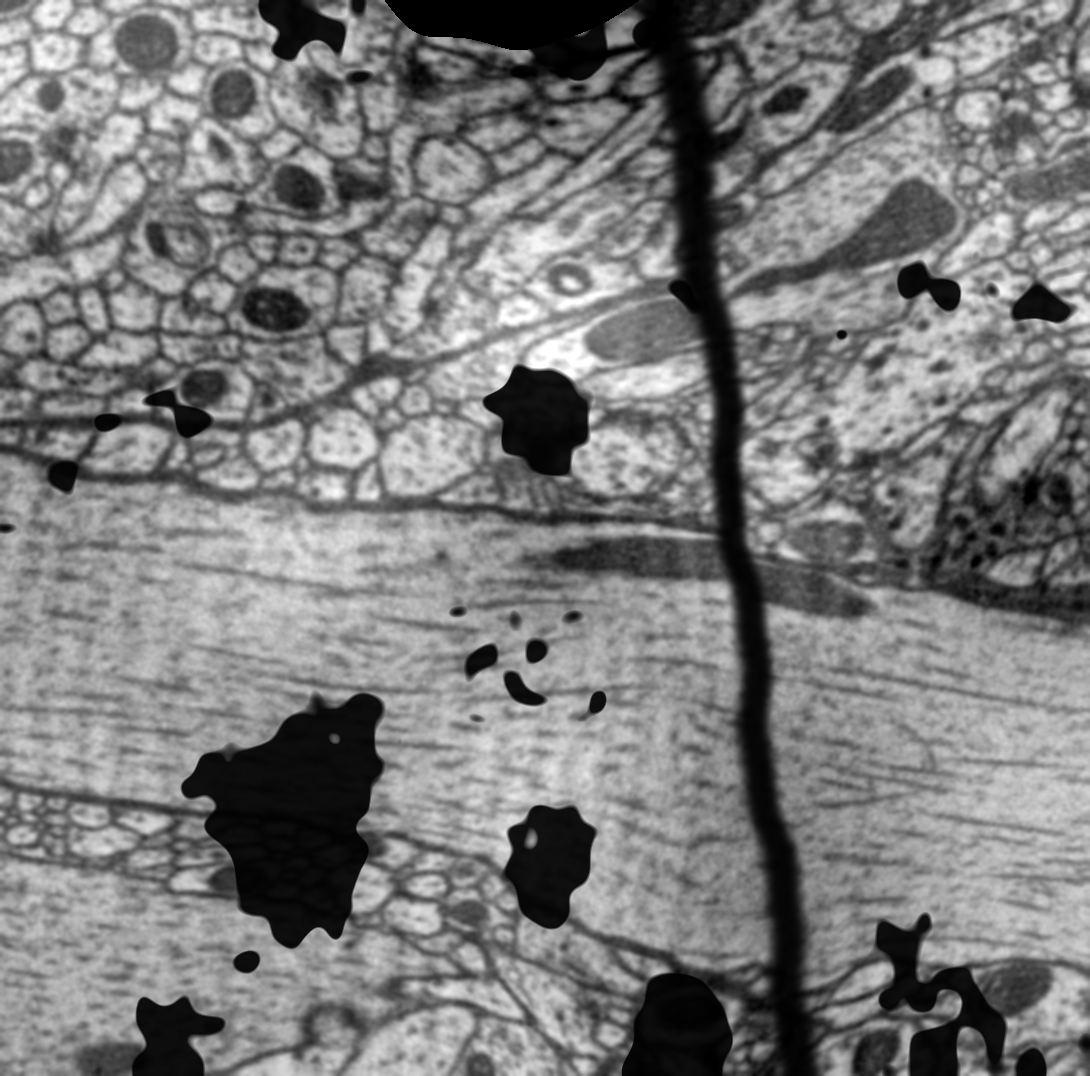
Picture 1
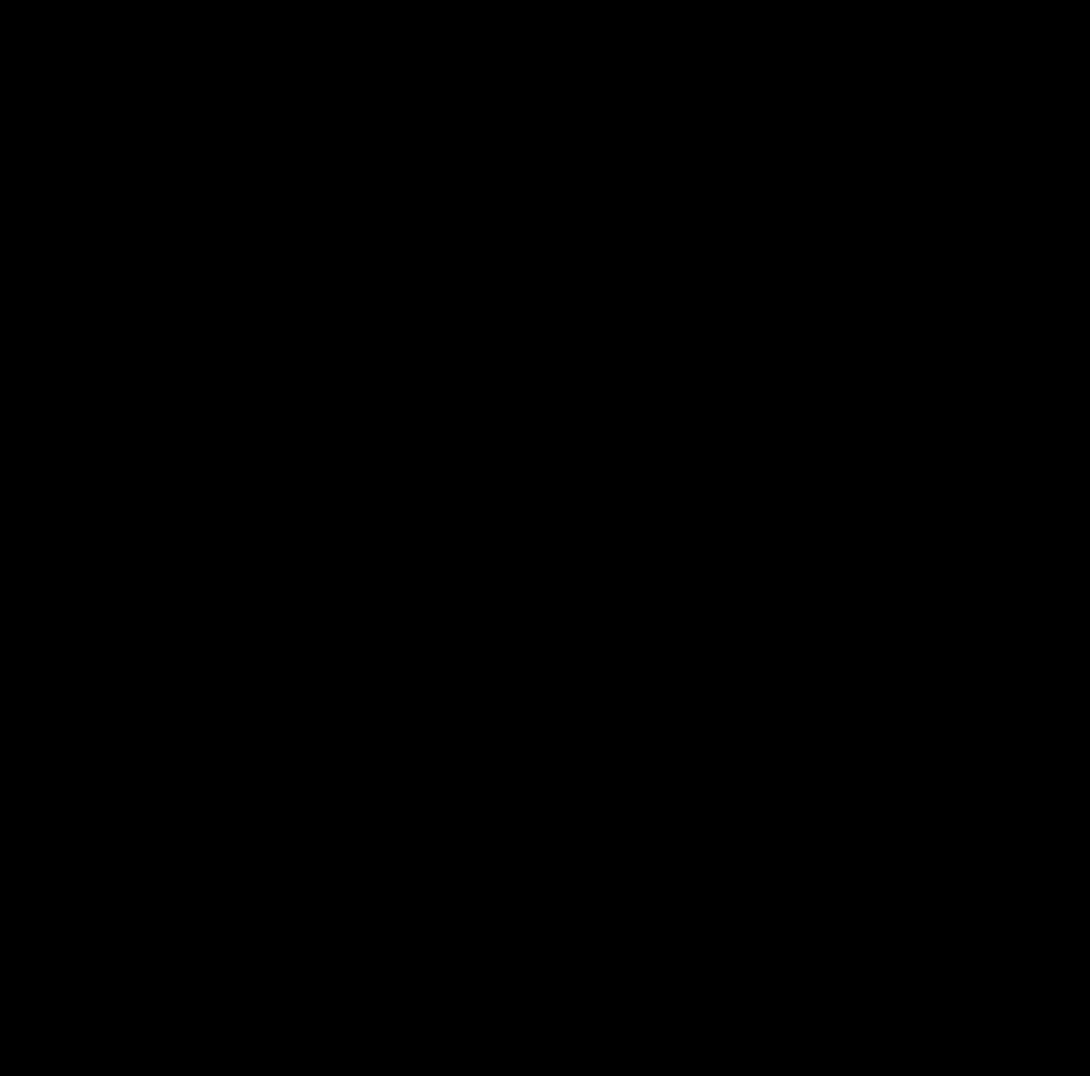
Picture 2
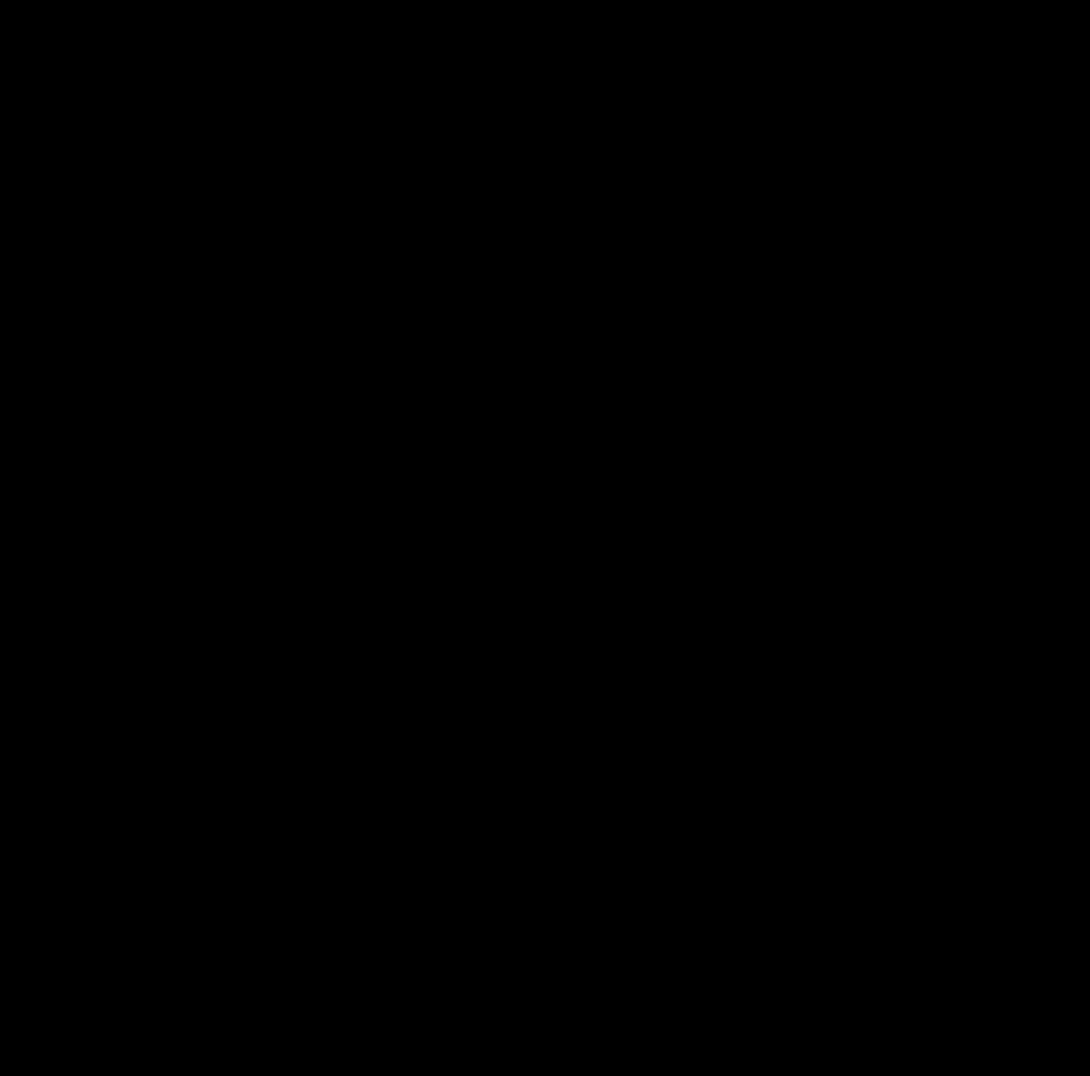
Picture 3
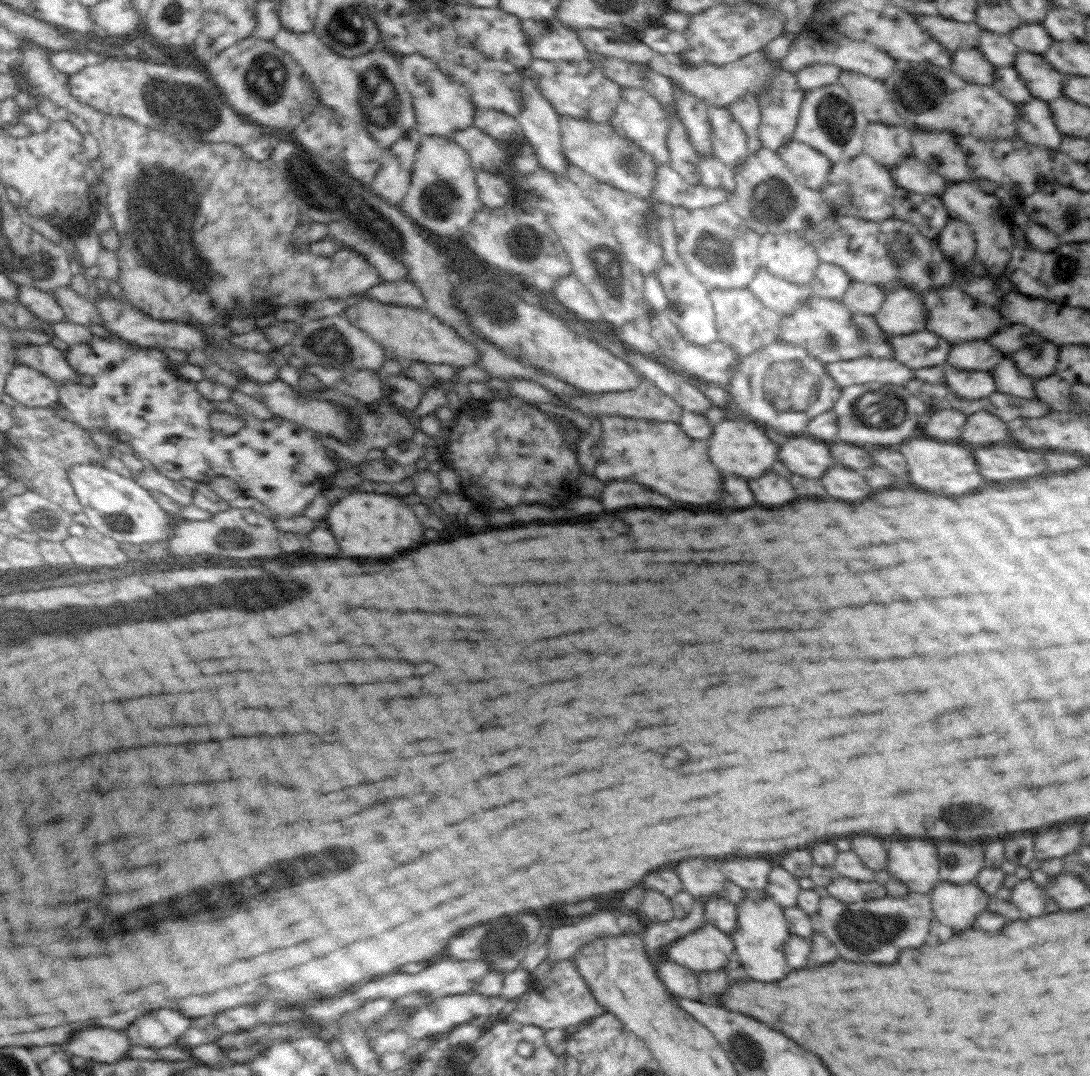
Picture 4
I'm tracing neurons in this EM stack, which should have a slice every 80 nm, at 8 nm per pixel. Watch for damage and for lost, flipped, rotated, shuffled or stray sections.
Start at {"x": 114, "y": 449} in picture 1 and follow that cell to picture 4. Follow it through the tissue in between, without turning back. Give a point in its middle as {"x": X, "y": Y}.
{"x": 947, "y": 469}

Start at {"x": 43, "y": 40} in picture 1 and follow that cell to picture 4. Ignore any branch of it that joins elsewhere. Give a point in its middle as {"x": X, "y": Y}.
{"x": 1035, "y": 120}

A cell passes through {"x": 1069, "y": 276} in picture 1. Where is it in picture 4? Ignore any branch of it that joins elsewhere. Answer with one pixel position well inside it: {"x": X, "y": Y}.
{"x": 49, "y": 361}

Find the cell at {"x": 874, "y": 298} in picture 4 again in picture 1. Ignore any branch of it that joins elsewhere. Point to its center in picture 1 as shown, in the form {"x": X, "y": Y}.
{"x": 237, "y": 264}

